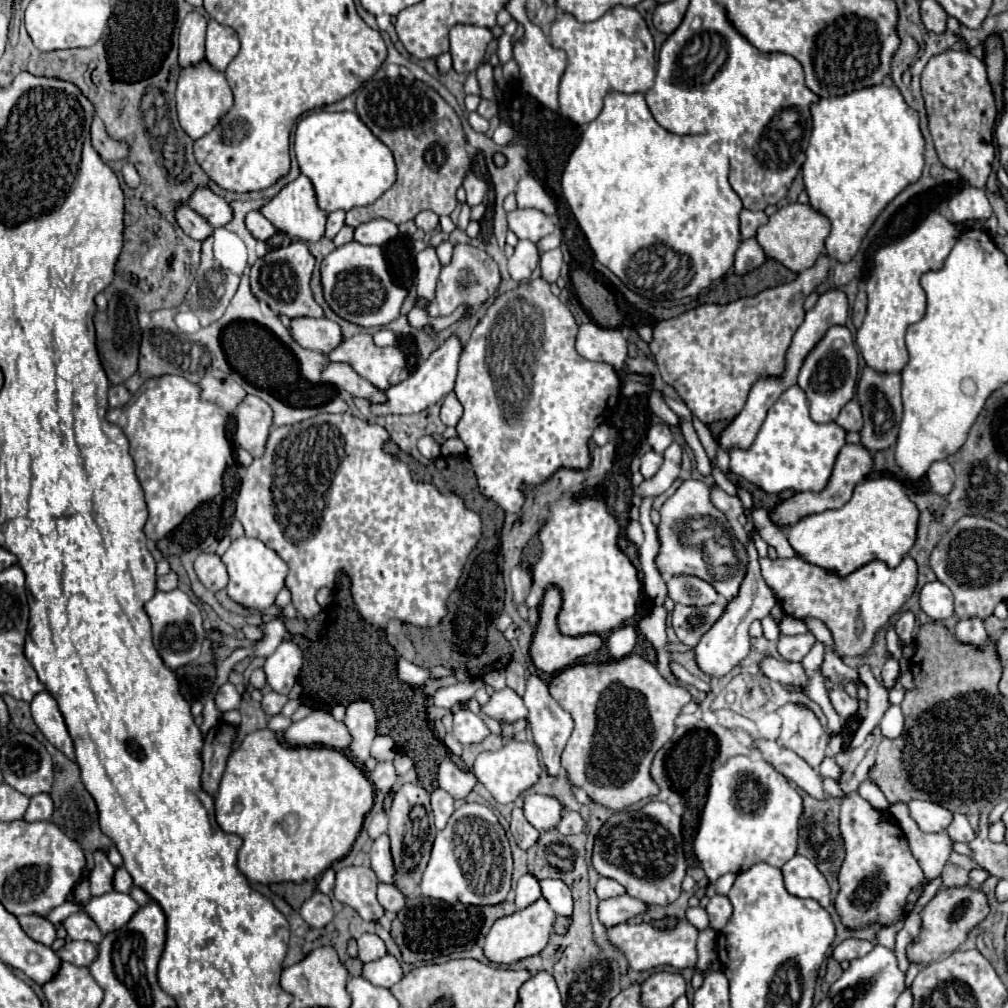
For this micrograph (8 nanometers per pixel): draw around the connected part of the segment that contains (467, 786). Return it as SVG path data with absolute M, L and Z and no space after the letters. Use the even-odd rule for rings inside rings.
M446 757L442 763L440 763L440 769L438 769L438 785L448 791L454 799L462 799L466 797L472 787L476 785L476 777L474 773L464 773L460 771L452 761L450 757Z

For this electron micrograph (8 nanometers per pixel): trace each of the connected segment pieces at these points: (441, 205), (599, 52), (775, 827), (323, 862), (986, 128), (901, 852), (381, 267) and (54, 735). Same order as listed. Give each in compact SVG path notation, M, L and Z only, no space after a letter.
M370 79L356 97L356 113L362 123L392 151L398 177L394 187L386 191L370 207L354 207L346 213L346 225L358 227L372 219L388 219L396 225L406 223L418 211L430 209L436 215L450 215L456 201L456 189L468 169L464 151L464 133L454 109L426 83L416 79Z
M614 7L592 23L578 23L572 15L564 13L552 25L550 43L568 55L568 67L560 79L558 103L560 113L578 125L598 117L606 93L644 93L654 85L654 39L634 7Z
M738 755L732 757L724 767L718 767L710 775L710 791L702 811L702 821L698 835L694 839L694 853L708 877L710 883L716 883L718 877L726 873L742 873L756 863L768 863L782 867L796 855L798 839L798 819L802 815L802 799L796 789L790 787L788 779L774 771L762 757L756 755Z
M260 729L246 735L232 751L214 801L218 825L244 839L238 851L238 869L248 881L302 883L316 879L348 855L364 815L372 809L374 787L342 751L282 745L272 729Z
M950 49L950 51L944 51L942 55L934 55L934 59L930 59L922 71L922 97L928 113L928 129L942 165L952 171L958 171L968 185L984 187L994 159L992 131L996 123L996 103L994 103L992 87L986 79L984 63L968 51Z
M852 791L852 793L846 793L842 797L842 805L840 805L840 833L842 833L842 839L844 839L846 855L844 855L842 867L838 871L840 891L838 891L836 899L834 899L834 907L836 907L836 913L840 917L840 921L842 921L842 925L846 929L850 929L850 931L862 931L862 929L872 927L872 925L886 927L886 925L898 923L902 919L902 915L904 915L904 907L906 907L908 895L920 883L924 883L924 871L920 869L916 857L912 855L908 839L902 833L900 825L894 821L892 815L886 817L880 809L872 807L856 791Z
M346 243L342 247L336 247L320 265L320 275L322 275L322 289L324 289L324 299L330 305L330 309L340 315L342 319L360 325L360 327L384 327L390 321L394 321L400 315L400 305L404 301L404 297L408 295L406 289L398 287L392 283L392 277L388 273L386 267L386 259L382 253L382 247L378 245L370 245L364 247L360 243Z
M48 691L38 693L30 703L30 713L32 713L34 723L42 731L42 735L50 743L54 743L54 747L58 747L68 759L74 759L72 739L68 735L68 729L66 729L66 723L58 709L56 699Z

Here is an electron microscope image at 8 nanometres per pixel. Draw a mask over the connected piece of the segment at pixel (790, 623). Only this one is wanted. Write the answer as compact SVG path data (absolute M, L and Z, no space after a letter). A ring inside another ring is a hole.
M782 615L782 619L778 621L778 627L780 627L780 631L802 631L802 633L808 633L808 631L810 631L804 621L790 619L788 615L786 615L786 617Z

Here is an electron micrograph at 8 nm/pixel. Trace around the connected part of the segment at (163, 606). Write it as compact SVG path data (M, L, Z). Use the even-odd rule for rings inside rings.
M156 591L156 595L144 605L150 621L152 621L152 633L154 633L154 647L160 653L162 661L170 667L182 667L198 659L202 651L202 643L206 639L206 631L202 627L202 615L200 609L190 601L190 597L180 591Z

